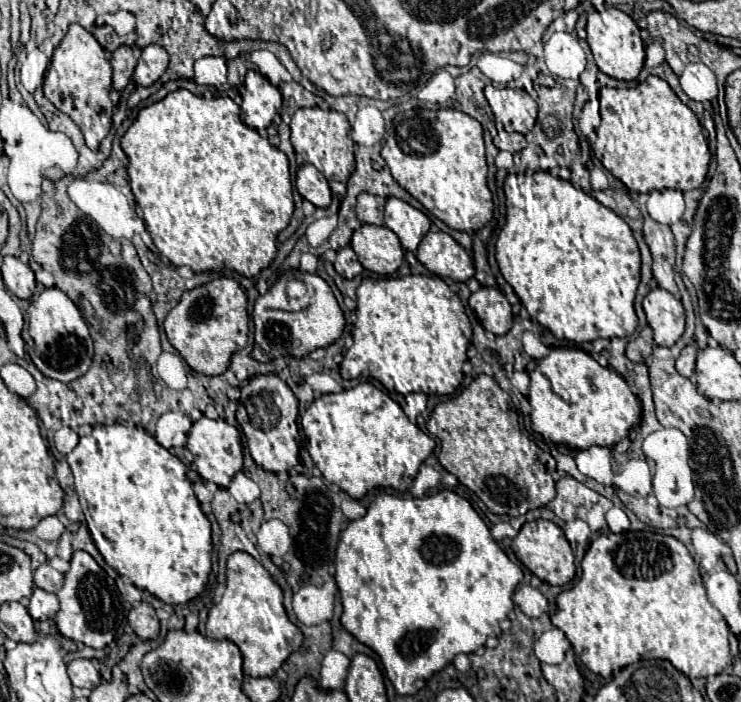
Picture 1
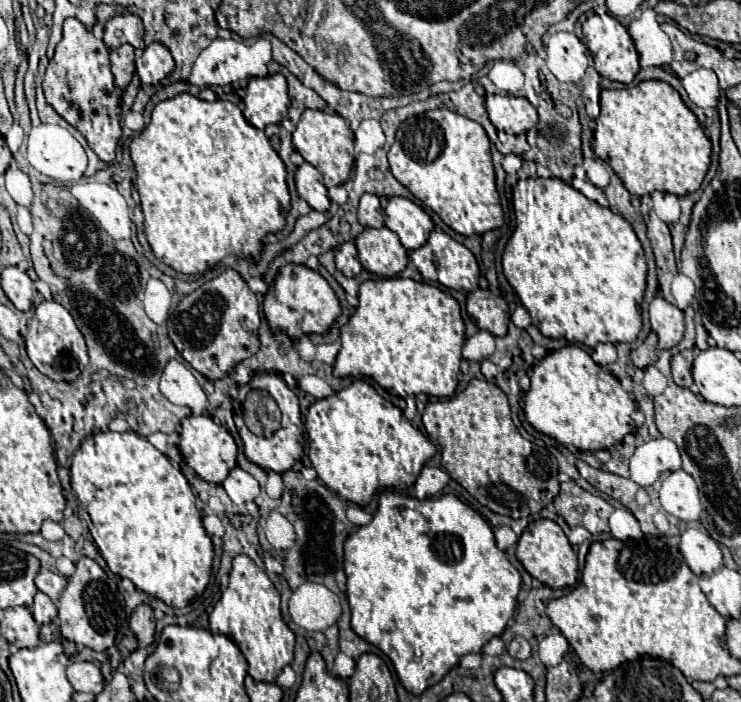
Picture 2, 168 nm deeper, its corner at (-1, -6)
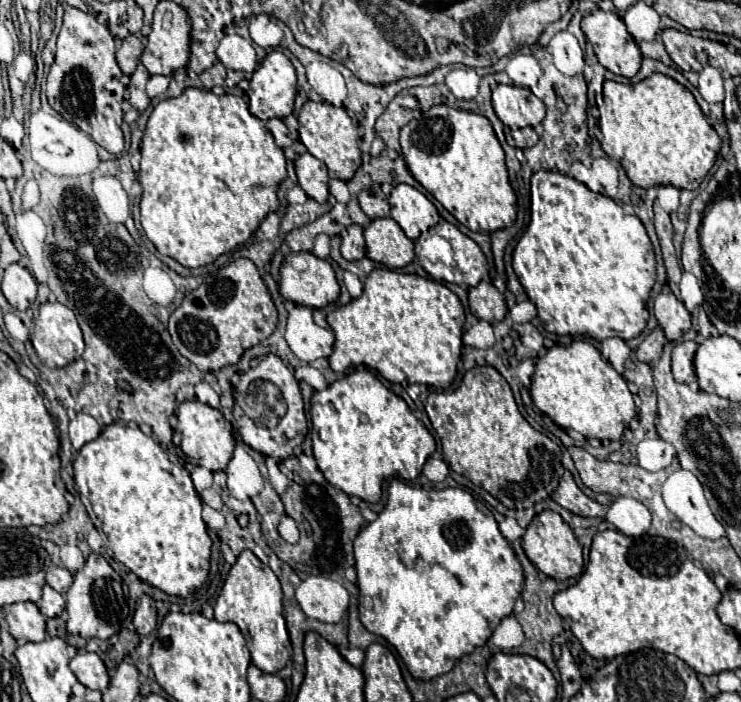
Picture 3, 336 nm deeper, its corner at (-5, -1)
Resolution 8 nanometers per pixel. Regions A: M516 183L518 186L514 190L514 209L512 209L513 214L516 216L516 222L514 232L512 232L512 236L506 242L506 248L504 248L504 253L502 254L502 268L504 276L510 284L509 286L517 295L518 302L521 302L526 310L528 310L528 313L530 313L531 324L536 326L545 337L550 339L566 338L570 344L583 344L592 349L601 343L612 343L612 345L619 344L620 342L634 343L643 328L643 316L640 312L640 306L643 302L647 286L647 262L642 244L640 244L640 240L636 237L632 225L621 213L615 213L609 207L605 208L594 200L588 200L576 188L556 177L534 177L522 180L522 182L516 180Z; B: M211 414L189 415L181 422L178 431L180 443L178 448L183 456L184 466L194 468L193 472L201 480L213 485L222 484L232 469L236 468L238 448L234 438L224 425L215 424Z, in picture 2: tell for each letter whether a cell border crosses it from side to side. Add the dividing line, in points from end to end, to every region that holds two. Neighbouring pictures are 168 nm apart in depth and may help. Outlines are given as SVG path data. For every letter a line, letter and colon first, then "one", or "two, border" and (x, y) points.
A: one
B: one

